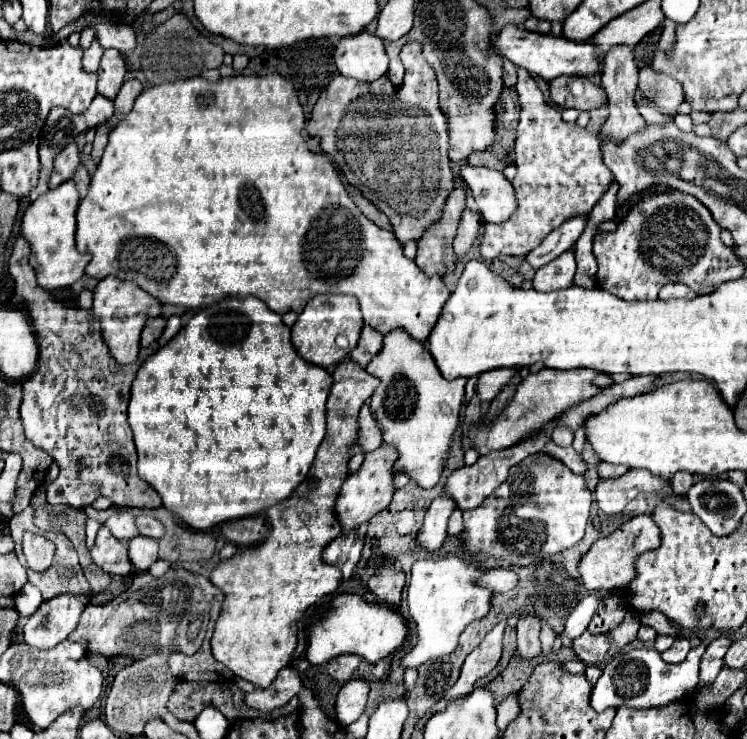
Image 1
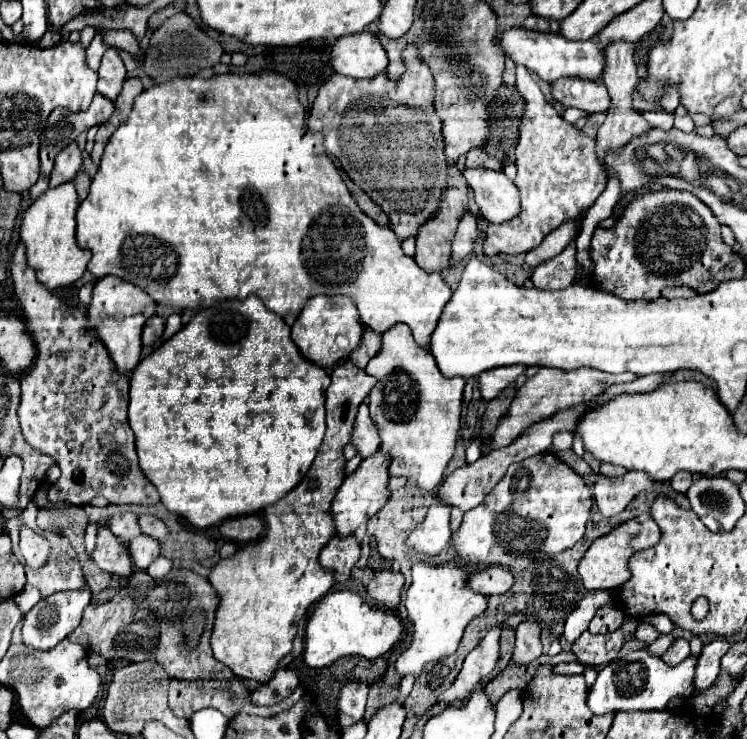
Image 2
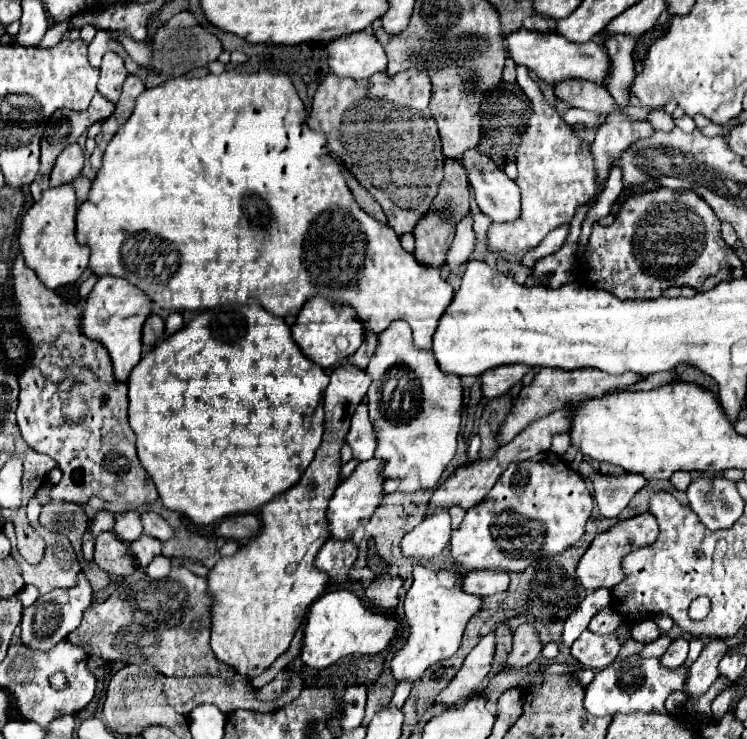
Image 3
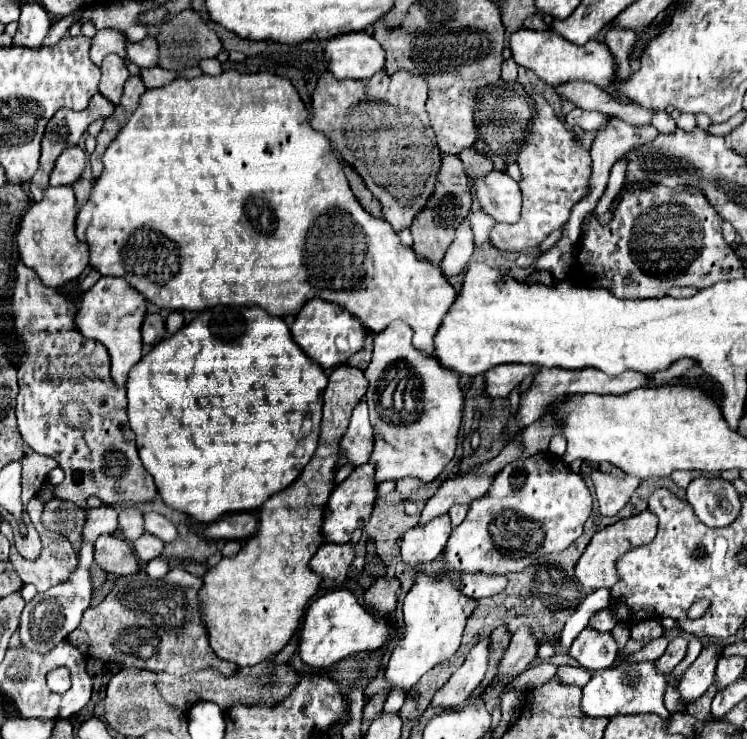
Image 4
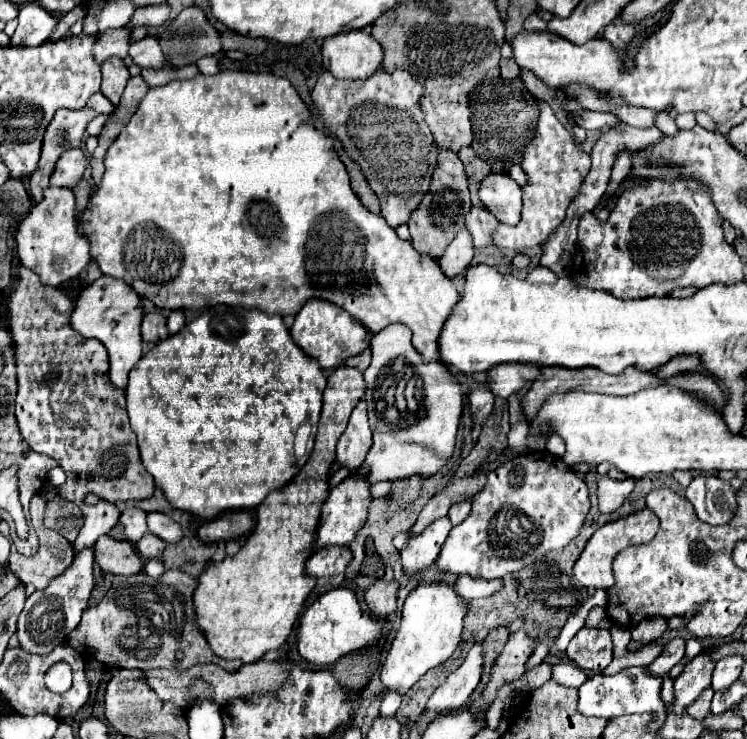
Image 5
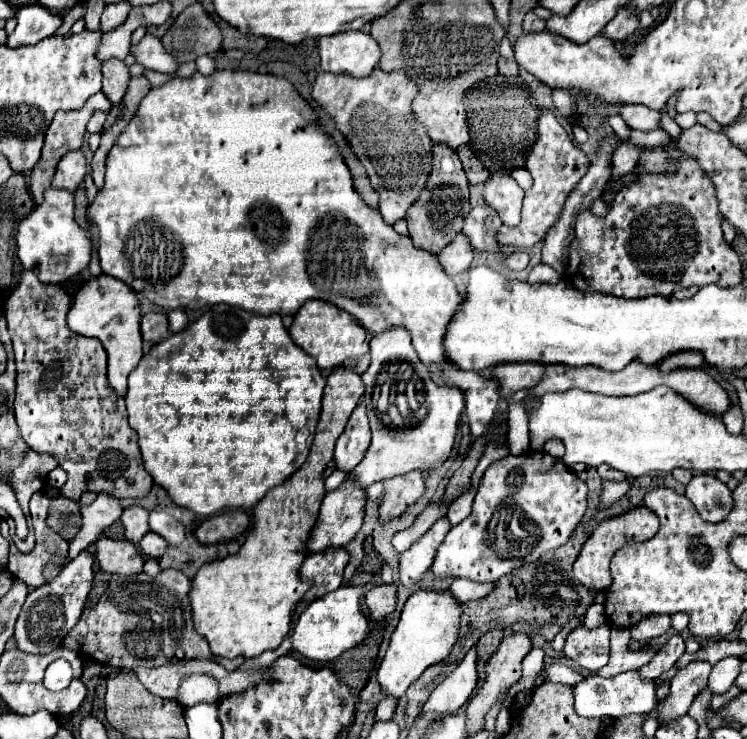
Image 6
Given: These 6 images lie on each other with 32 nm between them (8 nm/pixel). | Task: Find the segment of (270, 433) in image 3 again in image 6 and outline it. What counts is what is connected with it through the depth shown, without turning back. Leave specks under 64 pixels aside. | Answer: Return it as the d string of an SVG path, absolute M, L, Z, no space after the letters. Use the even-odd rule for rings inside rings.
M216 304L214 308L206 310L196 322L188 324L182 332L172 334L170 338L158 342L156 346L152 346L152 350L148 354L142 356L142 360L138 362L138 366L130 372L128 376L128 392L126 392L126 408L128 408L128 416L130 416L130 426L136 430L138 434L138 444L140 444L140 452L142 452L142 460L146 470L152 474L154 482L158 486L162 486L170 500L180 506L180 508L188 508L194 514L202 516L202 518L210 518L226 508L242 508L248 510L252 506L256 506L270 488L280 486L284 480L288 480L296 470L300 470L300 466L306 462L308 452L310 452L310 444L314 438L314 430L316 430L316 422L320 416L320 402L322 402L322 390L324 390L324 376L316 364L316 360L312 356L306 356L306 352L302 352L302 348L298 348L290 334L286 332L284 324L282 324L282 316L272 314L272 316L258 316L246 310L232 310L226 304ZM300 428L308 428L308 448L304 452L298 450L294 438L298 434Z

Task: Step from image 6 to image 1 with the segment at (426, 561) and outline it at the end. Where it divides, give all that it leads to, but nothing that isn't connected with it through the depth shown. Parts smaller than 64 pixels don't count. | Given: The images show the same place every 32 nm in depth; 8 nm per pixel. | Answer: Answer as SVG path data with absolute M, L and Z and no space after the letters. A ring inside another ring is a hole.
M440 494L428 508L426 512L426 518L424 518L424 524L422 524L422 530L420 530L420 536L418 536L418 544L422 544L422 548L426 550L438 550L444 540L448 538L446 534L446 524L448 524L448 518L450 514L456 510L456 502L450 494Z

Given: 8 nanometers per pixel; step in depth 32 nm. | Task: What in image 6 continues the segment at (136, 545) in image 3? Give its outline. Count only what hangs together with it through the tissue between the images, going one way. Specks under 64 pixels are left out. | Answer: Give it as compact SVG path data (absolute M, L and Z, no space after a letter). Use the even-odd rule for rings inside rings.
M148 532L140 542L138 542L140 552L144 554L144 558L162 558L162 554L166 552L168 544L166 540L162 540L162 536L154 536L154 532Z

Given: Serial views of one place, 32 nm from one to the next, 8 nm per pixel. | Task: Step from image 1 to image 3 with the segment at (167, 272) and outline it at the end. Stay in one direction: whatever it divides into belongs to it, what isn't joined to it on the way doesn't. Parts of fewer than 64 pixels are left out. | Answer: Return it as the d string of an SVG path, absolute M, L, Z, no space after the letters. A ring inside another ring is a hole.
M224 72L220 76L204 76L204 78L170 78L166 84L154 86L144 90L138 100L132 116L118 128L112 136L110 144L106 146L102 168L98 170L88 200L78 208L76 216L76 238L78 244L88 244L92 256L88 268L96 276L120 276L130 284L138 286L142 292L150 296L150 300L162 308L172 310L206 310L218 304L228 302L246 302L250 296L258 296L264 308L276 316L296 316L304 302L312 296L326 296L326 298L340 298L356 308L358 318L370 328L372 332L384 332L390 322L404 320L410 324L414 332L414 344L418 348L430 350L432 334L438 326L438 320L446 306L450 304L454 290L442 278L438 268L426 268L416 262L416 258L402 250L398 234L388 224L378 224L372 216L358 208L352 192L346 186L346 180L340 172L338 162L330 156L324 136L314 132L306 124L306 108L298 98L298 92L292 80L286 74L238 74L238 72Z

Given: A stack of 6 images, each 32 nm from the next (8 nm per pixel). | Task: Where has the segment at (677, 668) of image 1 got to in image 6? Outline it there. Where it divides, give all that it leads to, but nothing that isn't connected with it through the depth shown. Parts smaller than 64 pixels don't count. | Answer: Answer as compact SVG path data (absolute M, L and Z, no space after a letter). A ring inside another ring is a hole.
M628 670L622 674L616 674L612 678L602 678L602 676L586 676L576 688L574 688L574 698L576 698L576 712L586 718L620 718L628 714L650 714L658 708L660 700L656 696L656 680L640 678L638 670Z

